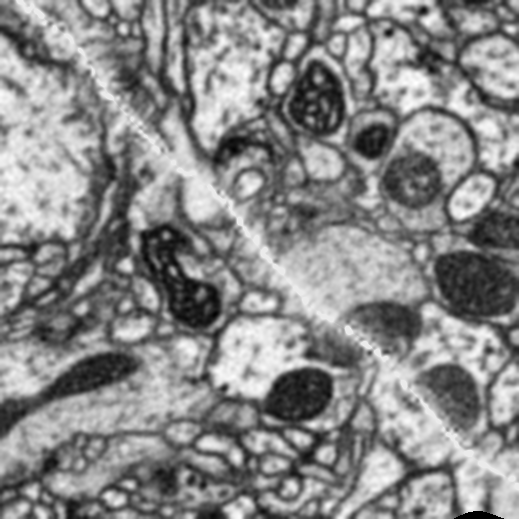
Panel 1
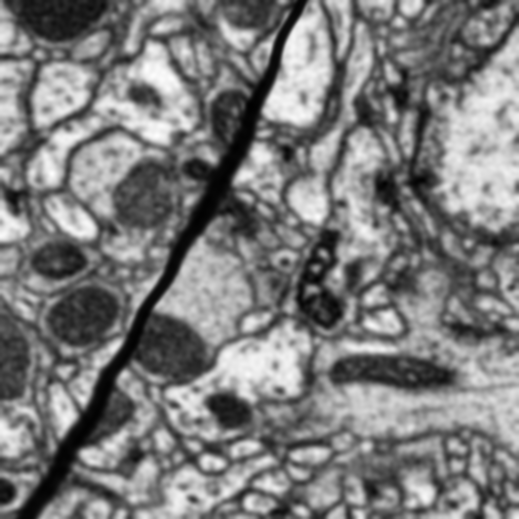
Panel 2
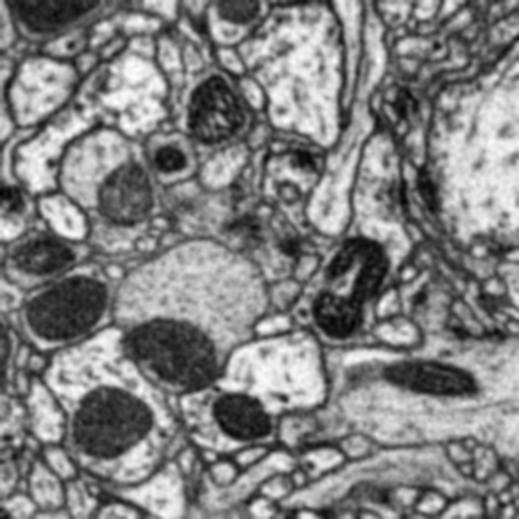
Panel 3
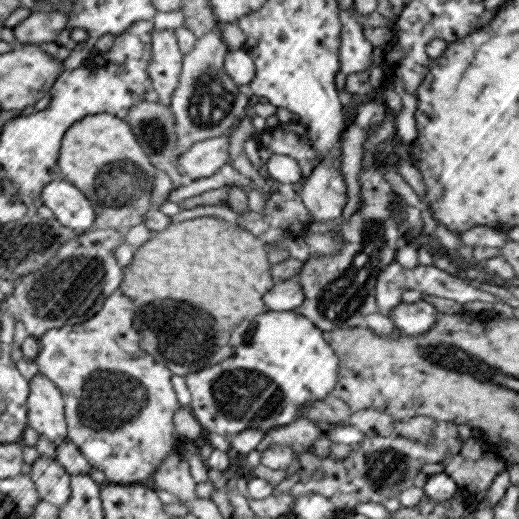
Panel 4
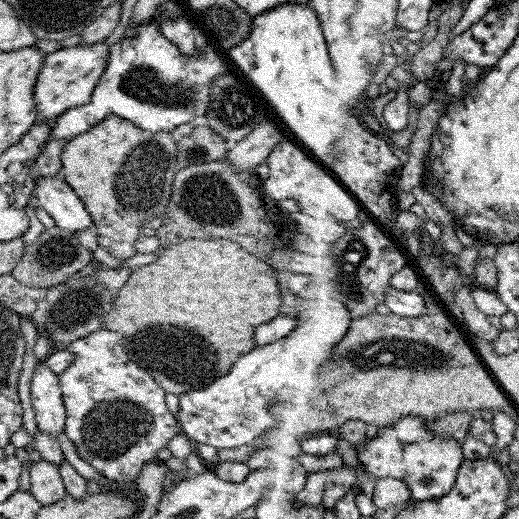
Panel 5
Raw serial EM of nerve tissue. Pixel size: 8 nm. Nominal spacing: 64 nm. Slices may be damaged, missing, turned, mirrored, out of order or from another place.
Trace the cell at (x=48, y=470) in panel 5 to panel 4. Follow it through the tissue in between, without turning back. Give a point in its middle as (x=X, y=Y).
(x=52, y=482)

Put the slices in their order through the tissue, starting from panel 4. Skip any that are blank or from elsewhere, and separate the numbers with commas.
4, 1, 3, 2, 5

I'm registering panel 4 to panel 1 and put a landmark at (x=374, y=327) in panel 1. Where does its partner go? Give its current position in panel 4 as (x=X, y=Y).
(x=170, y=320)

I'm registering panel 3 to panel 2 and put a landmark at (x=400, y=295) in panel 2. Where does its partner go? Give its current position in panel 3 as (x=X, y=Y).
(x=410, y=300)

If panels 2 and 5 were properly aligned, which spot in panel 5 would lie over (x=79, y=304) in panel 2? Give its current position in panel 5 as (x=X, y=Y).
(x=71, y=298)

